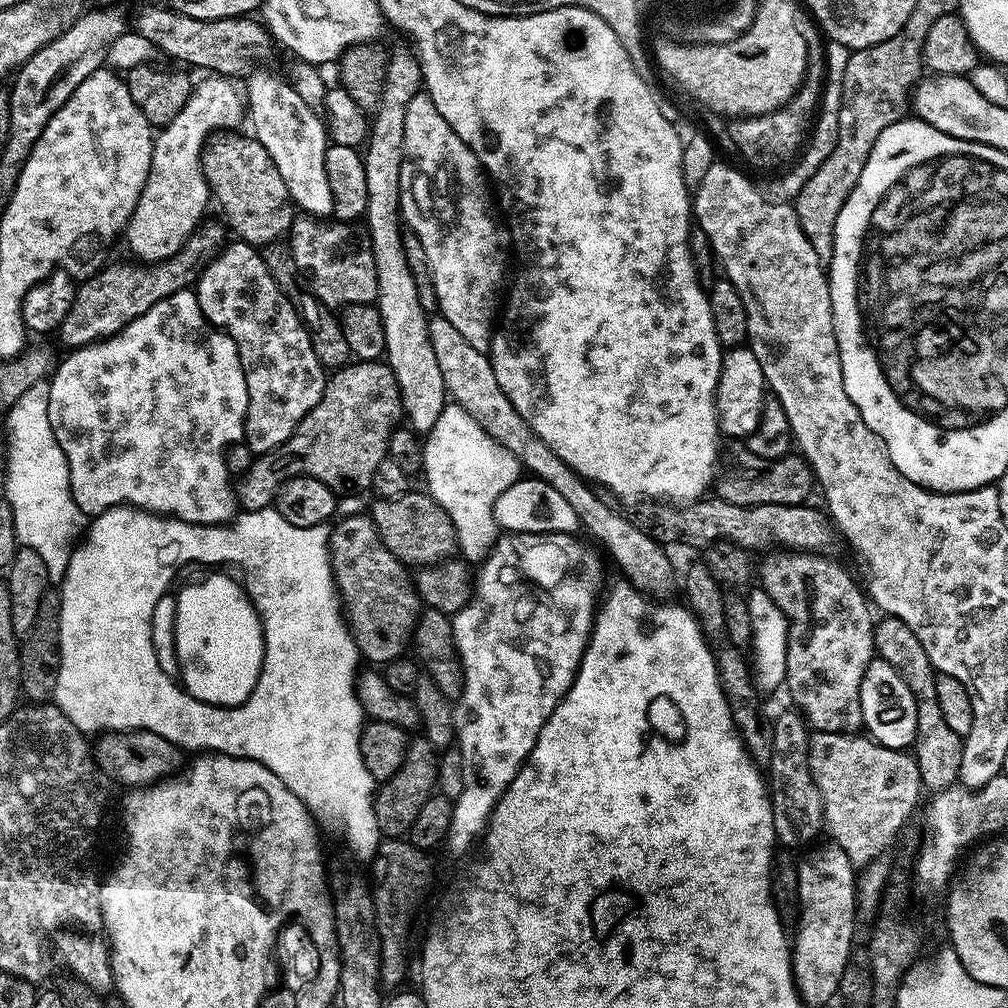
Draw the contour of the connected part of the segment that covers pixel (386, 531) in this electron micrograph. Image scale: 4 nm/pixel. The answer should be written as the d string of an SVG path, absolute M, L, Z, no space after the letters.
M409 490L392 500L377 499L375 503L376 505L370 509L370 515L372 524L380 535L380 541L386 546L386 550L390 550L390 554L394 554L406 566L434 565L453 559L457 555L458 545L454 522L450 522L450 514L446 514L446 510L442 510L436 498L429 496L427 491Z

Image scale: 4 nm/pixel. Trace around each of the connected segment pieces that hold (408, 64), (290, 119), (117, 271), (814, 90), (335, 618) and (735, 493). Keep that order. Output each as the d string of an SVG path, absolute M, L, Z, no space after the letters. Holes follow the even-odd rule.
M415 51L392 52L388 57L386 86L382 98L370 120L370 131L363 149L366 170L366 210L363 219L368 220L366 231L372 240L374 266L378 278L376 309L382 318L382 330L386 330L384 356L398 382L400 400L404 403L407 427L417 434L427 434L438 422L446 403L446 389L442 370L438 370L438 358L434 358L434 346L428 329L429 313L418 302L418 286L406 262L404 249L405 225L400 215L400 175L404 161L404 135L406 134L406 106L410 98L421 91L420 61Z
M249 71L246 76L246 116L250 124L252 120L251 135L262 142L262 146L266 146L266 154L274 158L274 166L278 166L278 174L282 174L282 182L286 182L293 205L310 216L331 217L334 198L330 194L330 182L326 179L326 150L330 137L321 113L306 106L301 95L283 75L256 71Z
M201 223L184 247L169 260L150 265L143 262L112 264L87 277L86 282L77 287L74 306L70 306L70 314L66 314L58 329L58 337L65 344L65 349L75 350L94 344L97 340L106 340L134 322L134 318L146 314L146 310L150 310L150 306L154 306L162 298L184 288L192 288L201 268L226 244L225 225L208 223Z
M798 19L798 30L802 38L806 38L808 47L808 65L799 90L778 110L770 114L741 116L727 121L728 136L732 139L733 146L740 151L740 156L746 163L753 164L756 168L776 168L779 164L791 165L801 149L805 147L806 137L813 127L814 117L820 107L820 97L824 93L826 44L819 27L811 19Z
M120 505L118 507L110 507L101 512L99 516L93 517L93 520L87 527L84 539L76 546L73 551L70 562L67 564L67 572L64 575L63 584L59 585L60 589L60 669L56 675L56 691L54 693L54 703L56 707L62 710L62 714L66 714L66 718L70 718L70 722L74 722L74 726L78 726L78 730L85 734L107 734L110 732L153 732L154 734L162 734L162 738L166 738L170 742L177 744L182 750L189 750L188 748L197 748L197 753L203 754L205 752L221 752L223 756L235 756L238 760L253 760L262 766L266 766L274 774L278 774L278 778L282 778L282 782L286 782L286 786L293 792L304 805L307 806L308 811L312 813L313 817L319 818L321 821L329 820L332 824L337 824L340 827L340 832L344 835L344 840L348 843L348 848L360 860L371 861L374 856L380 851L380 841L382 833L378 826L378 818L376 817L376 797L374 793L377 791L377 781L372 779L370 770L366 770L366 762L362 762L362 750L360 749L360 735L366 723L366 713L360 704L360 699L356 697L356 681L358 679L358 669L362 664L362 657L356 648L356 639L352 636L352 629L346 619L345 613L342 611L342 601L340 593L336 591L336 578L332 575L332 555L328 552L328 537L330 535L330 528L328 524L319 524L318 526L290 526L286 522L286 518L280 516L280 512L276 507L269 506L262 510L254 510L253 512L241 511L231 522L227 524L194 524L186 523L185 520L180 520L176 517L163 517L159 513L148 513L144 509L135 508L132 505ZM205 560L230 560L235 564L242 564L244 568L248 569L248 581L250 581L251 597L253 597L260 609L264 612L265 619L268 620L268 644L266 647L266 661L267 668L264 668L264 680L260 680L260 688L256 688L256 696L252 696L252 704L248 704L248 708L240 708L240 712L215 712L215 710L198 705L194 702L194 698L190 698L190 694L183 693L175 679L170 676L160 676L160 668L156 668L156 660L152 660L152 650L148 648L148 616L151 616L152 604L156 603L156 596L160 595L160 588L164 588L169 580L172 580L172 575L175 567L185 563L185 561L194 561L195 563L202 563Z
M799 454L781 456L779 460L763 460L754 455L749 455L747 459L725 472L723 469L714 484L714 492L719 499L753 508L763 504L803 504L809 499L812 488L814 492L812 467Z

